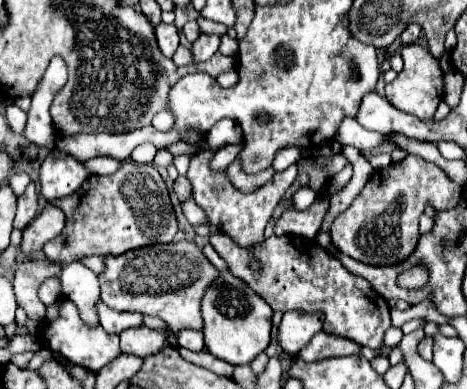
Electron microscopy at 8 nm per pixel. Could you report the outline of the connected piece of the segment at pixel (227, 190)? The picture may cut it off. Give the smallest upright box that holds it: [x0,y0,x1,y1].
[187,148,298,248]

